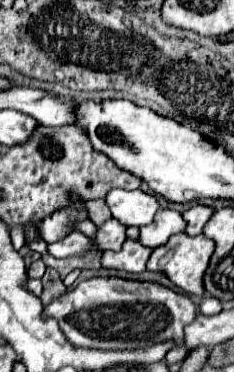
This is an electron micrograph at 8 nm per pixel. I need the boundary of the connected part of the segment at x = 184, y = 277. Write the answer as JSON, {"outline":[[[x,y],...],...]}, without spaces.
{"outline":[[[182,232],[182,234],[174,236],[174,238],[170,238],[164,246],[156,248],[150,254],[150,260],[146,264],[146,270],[166,274],[174,282],[174,286],[180,288],[182,292],[204,296],[204,290],[202,290],[202,274],[206,272],[206,266],[210,262],[210,254],[212,252],[214,252],[214,242],[210,242],[208,238],[188,236],[188,234]]]}

